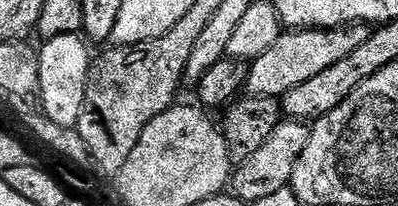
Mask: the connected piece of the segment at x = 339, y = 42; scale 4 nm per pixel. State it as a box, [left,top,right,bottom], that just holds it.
[244,24,371,99]

